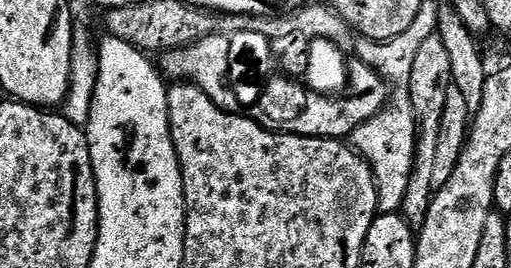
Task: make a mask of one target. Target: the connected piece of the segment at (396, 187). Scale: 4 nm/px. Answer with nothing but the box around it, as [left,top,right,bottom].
[353,113,417,213]

